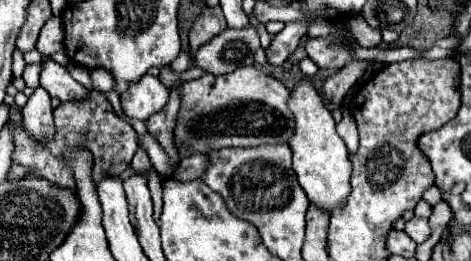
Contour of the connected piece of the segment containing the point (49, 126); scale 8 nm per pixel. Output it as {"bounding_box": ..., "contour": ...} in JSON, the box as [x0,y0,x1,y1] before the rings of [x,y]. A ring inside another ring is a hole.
{"bounding_box":[23,87,55,139],"contour":[[[37,87],[23,107],[23,125],[35,139],[51,139],[55,133],[51,97],[43,87]]]}

